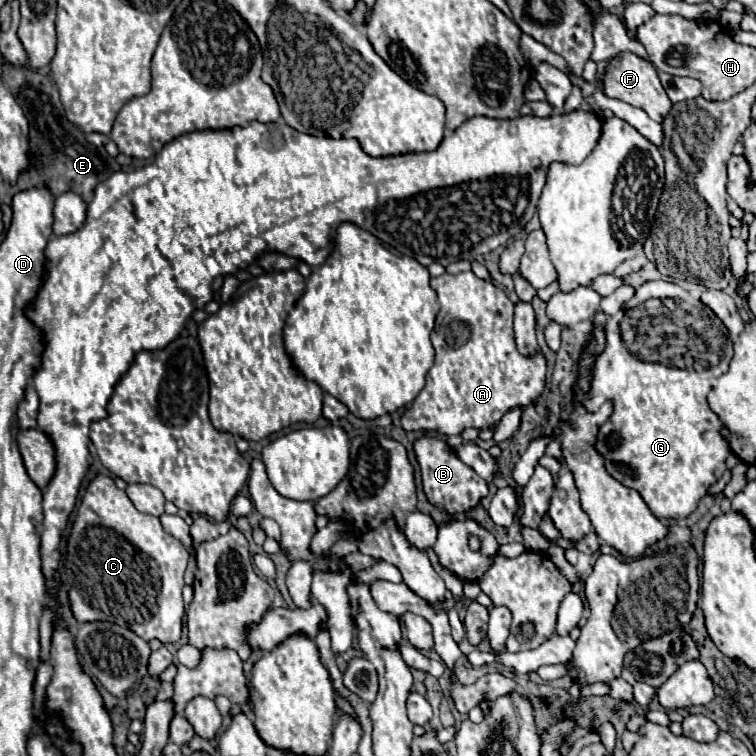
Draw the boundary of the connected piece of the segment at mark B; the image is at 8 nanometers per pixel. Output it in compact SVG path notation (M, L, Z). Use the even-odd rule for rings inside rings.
M423 436L413 442L413 450L415 450L415 458L421 468L425 496L433 506L445 508L445 512L449 512L451 516L457 516L457 514L471 510L475 504L481 502L481 498L485 498L489 494L487 482L483 482L475 474L475 470L471 470L465 462L461 462L461 458L455 454L455 450L445 440Z

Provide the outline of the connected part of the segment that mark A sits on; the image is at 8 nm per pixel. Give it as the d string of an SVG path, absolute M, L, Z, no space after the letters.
M473 272L461 274L441 274L431 278L431 288L439 296L441 310L435 318L435 328L431 332L431 342L435 346L435 364L427 372L427 384L419 396L407 406L401 418L403 430L435 430L445 436L461 434L465 428L489 428L499 424L501 416L515 408L533 404L545 390L545 358L541 354L525 358L515 348L513 336L513 302L507 294L493 286L489 280L477 278Z

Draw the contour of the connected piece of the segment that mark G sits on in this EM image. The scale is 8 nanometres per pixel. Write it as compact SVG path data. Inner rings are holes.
M649 282L637 290L633 300L623 304L621 320L607 320L605 334L607 346L595 362L591 394L583 396L587 410L597 410L605 400L615 402L609 422L599 428L597 450L607 460L607 472L623 486L637 490L657 518L687 518L707 494L709 486L723 476L725 460L731 454L729 432L707 404L707 392L713 380L727 372L733 358L729 332L707 306L701 302L695 304L685 290L669 282ZM695 342L703 342L707 348L695 350Z

